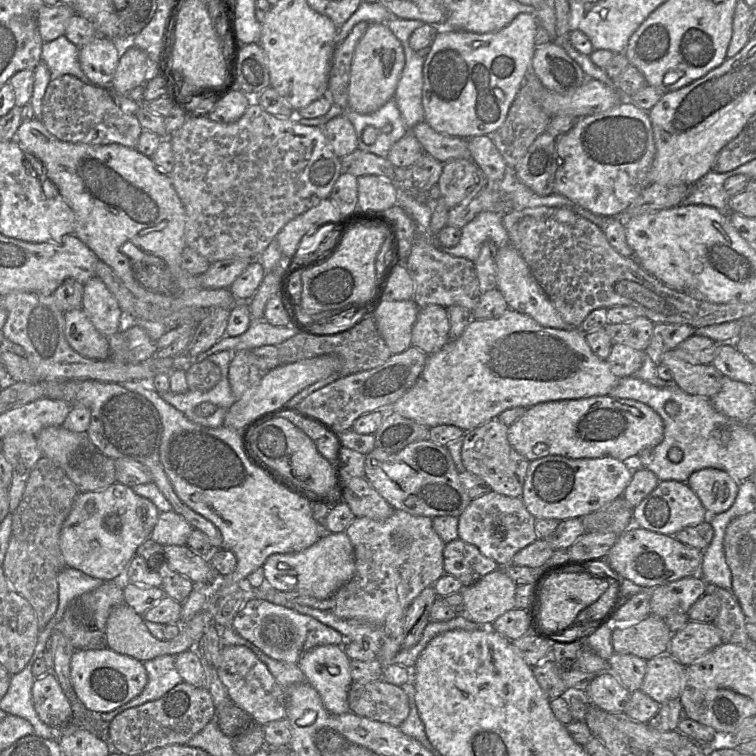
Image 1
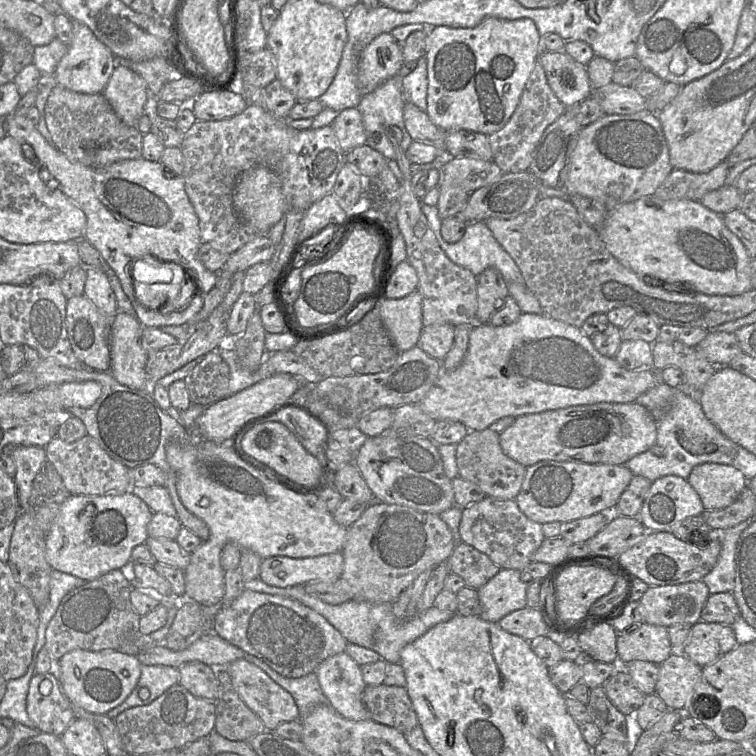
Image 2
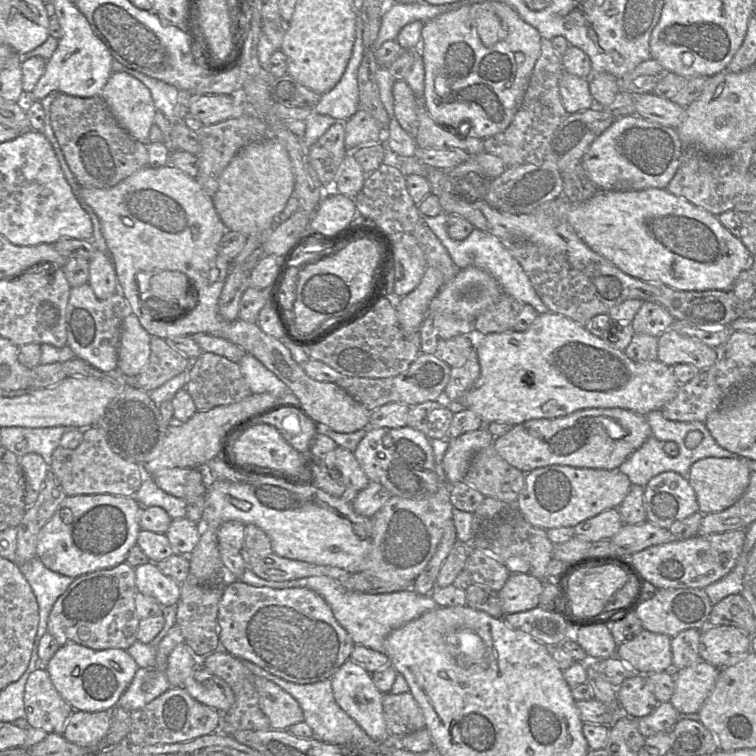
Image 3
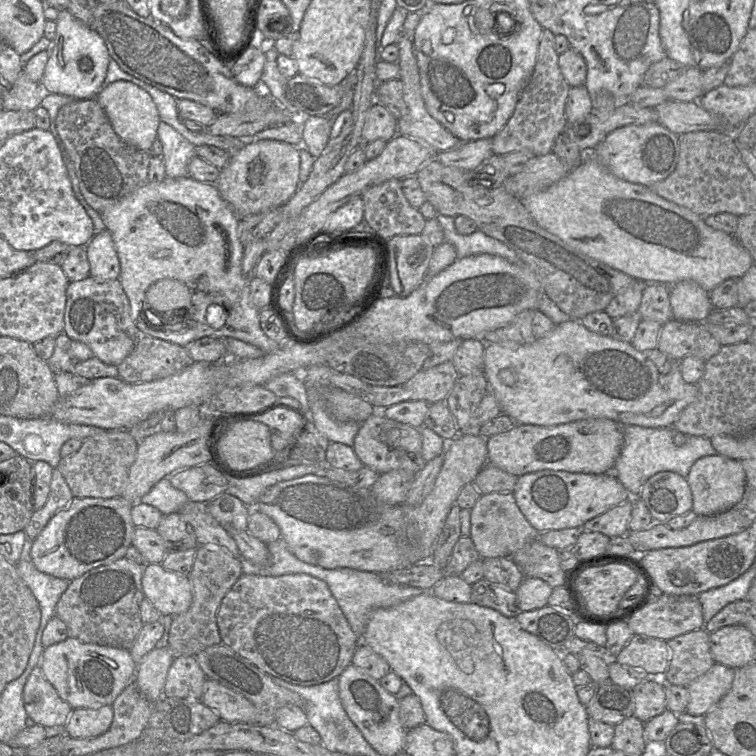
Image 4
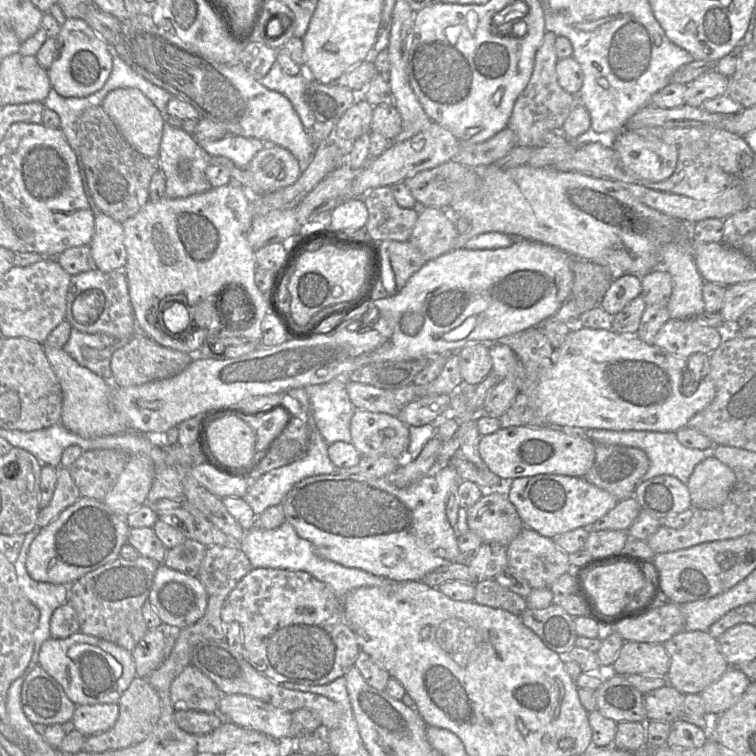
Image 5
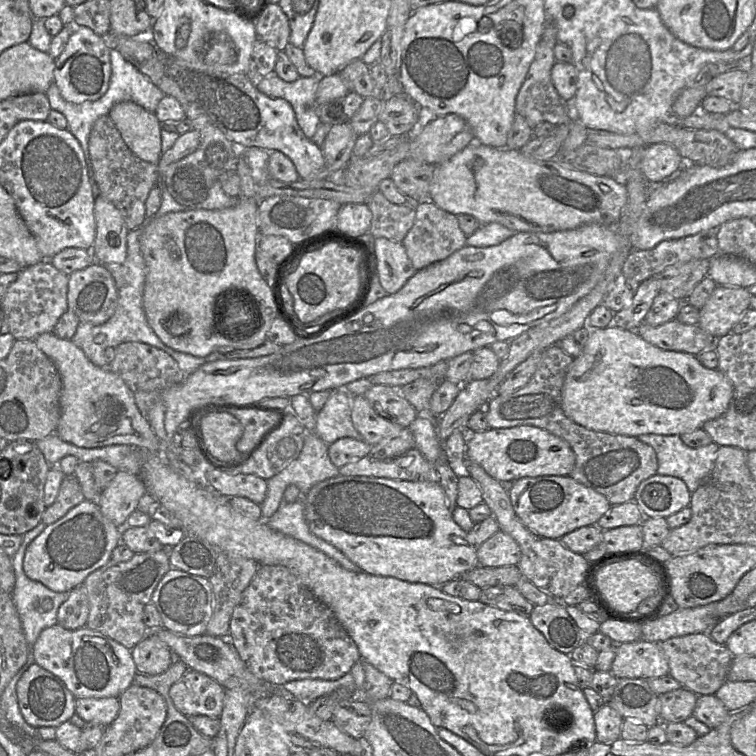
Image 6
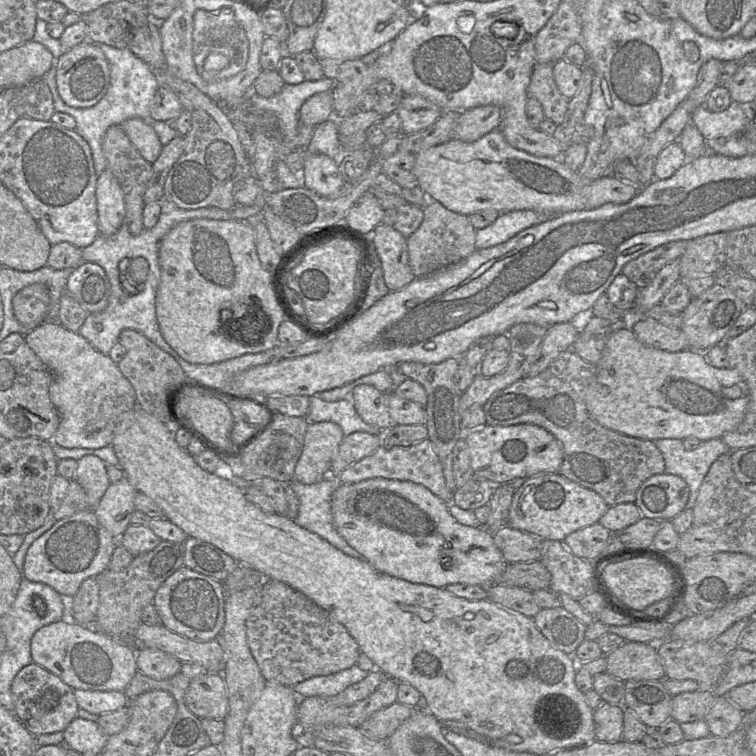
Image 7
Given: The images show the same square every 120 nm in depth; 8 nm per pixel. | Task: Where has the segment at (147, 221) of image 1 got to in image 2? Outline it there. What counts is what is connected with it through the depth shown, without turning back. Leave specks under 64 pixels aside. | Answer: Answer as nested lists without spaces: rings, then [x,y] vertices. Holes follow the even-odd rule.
[[[9,114],[4,117],[7,135],[19,140],[22,144],[30,144],[40,163],[40,169],[46,168],[48,172],[59,182],[61,191],[69,197],[85,213],[87,218],[84,239],[93,245],[114,271],[120,281],[122,290],[131,302],[135,317],[143,327],[162,328],[164,326],[182,326],[190,323],[201,310],[205,297],[214,287],[217,281],[217,273],[205,268],[198,258],[198,249],[202,244],[199,228],[199,219],[185,191],[184,180],[181,176],[165,177],[165,167],[161,162],[152,162],[144,158],[126,159],[115,162],[111,165],[93,168],[78,162],[70,161],[54,145],[45,140],[42,134],[26,116]],[[132,264],[134,271],[140,272],[143,280],[149,282],[152,275],[148,270],[157,269],[159,277],[162,275],[179,278],[179,274],[185,276],[185,283],[181,281],[181,286],[186,285],[186,293],[182,294],[181,301],[173,302],[173,297],[166,303],[157,297],[149,295],[144,301],[141,294],[146,290],[134,287],[132,276]]]

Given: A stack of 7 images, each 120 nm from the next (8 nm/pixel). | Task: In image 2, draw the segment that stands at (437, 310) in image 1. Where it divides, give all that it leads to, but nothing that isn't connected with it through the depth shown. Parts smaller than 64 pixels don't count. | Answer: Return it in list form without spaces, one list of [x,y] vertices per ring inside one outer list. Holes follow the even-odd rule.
[[[433,324],[423,327],[417,346],[430,357],[442,362],[454,342],[455,327],[451,324]]]

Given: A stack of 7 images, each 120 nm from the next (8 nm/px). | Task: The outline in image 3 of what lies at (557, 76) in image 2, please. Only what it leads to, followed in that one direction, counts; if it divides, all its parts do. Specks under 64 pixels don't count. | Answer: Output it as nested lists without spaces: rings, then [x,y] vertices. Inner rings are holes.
[[[562,68],[558,85],[562,104],[567,114],[574,114],[594,106],[588,79],[569,74]]]

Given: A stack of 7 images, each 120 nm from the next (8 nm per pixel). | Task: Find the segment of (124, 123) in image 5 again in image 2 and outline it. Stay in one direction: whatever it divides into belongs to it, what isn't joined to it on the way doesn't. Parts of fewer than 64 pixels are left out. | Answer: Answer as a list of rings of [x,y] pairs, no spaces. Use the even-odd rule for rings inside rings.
[[[116,66],[102,94],[126,125],[137,127],[147,100],[147,84],[139,74]]]

